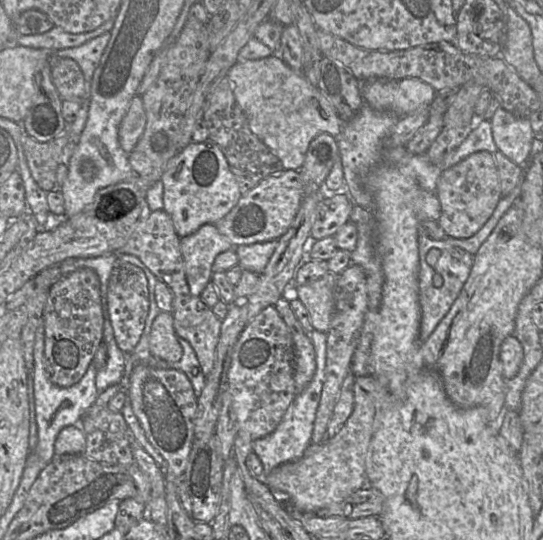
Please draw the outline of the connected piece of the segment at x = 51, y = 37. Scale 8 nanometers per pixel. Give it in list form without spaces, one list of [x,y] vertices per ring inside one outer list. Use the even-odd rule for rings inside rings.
[[[111,18],[93,31],[78,34],[69,33],[60,27],[54,26],[42,34],[16,35],[16,41],[19,45],[45,49],[54,53],[61,49],[80,46],[95,37],[110,32],[113,23],[114,18]]]

